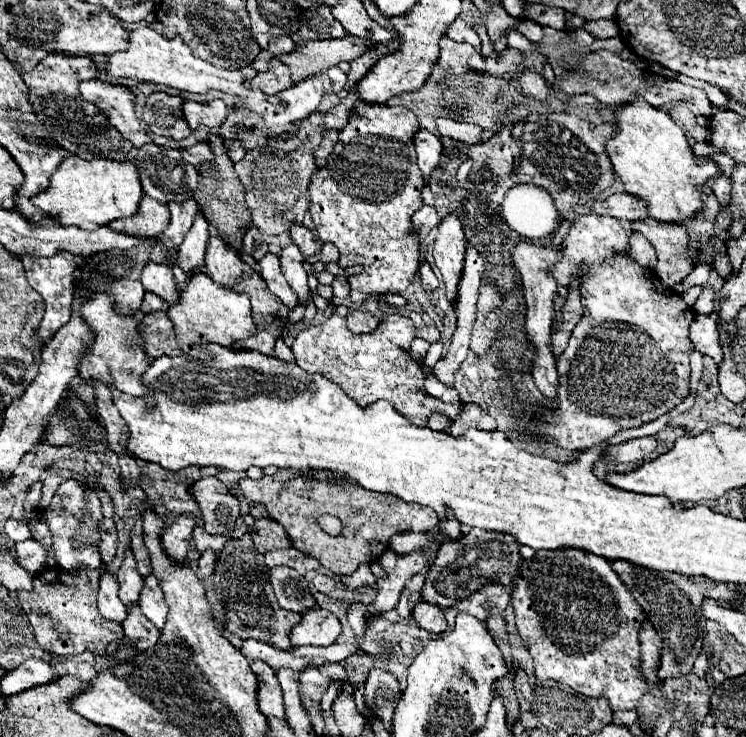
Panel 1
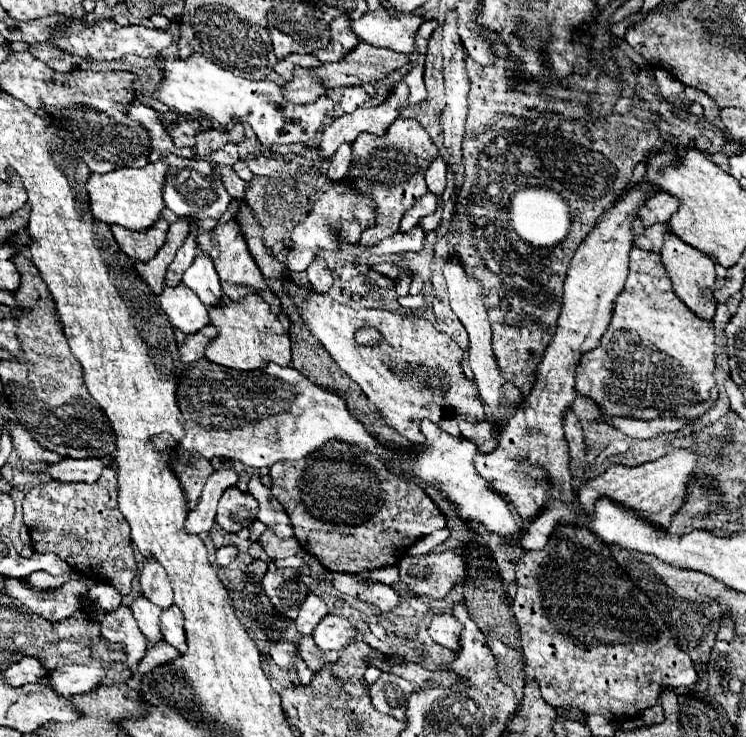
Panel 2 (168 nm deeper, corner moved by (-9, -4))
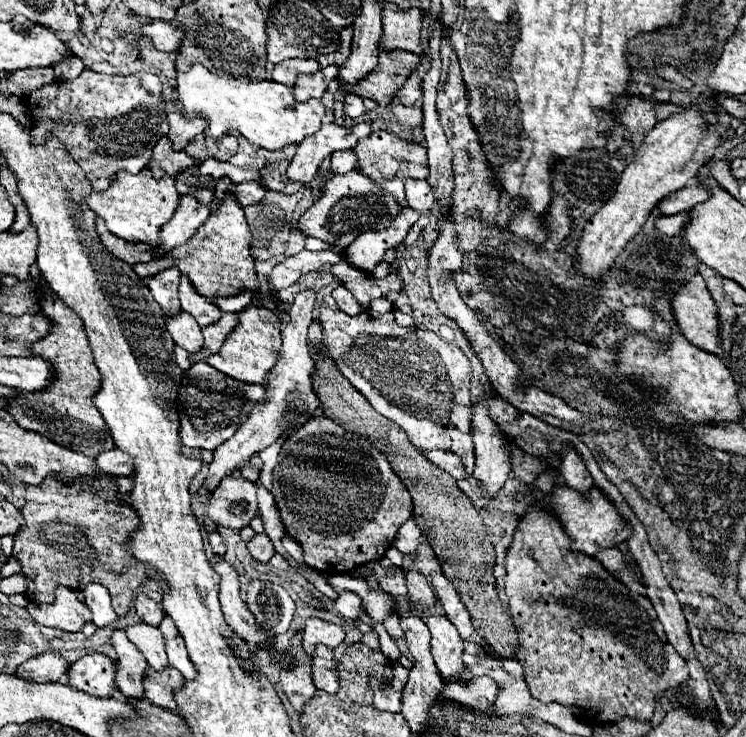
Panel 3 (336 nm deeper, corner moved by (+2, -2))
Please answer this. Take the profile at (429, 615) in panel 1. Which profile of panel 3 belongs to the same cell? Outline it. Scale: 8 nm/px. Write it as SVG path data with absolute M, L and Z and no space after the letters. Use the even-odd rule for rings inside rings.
M443 615L425 617L425 625L431 631L431 655L443 677L443 681L463 681L461 673L463 665L463 641L455 629L455 625Z

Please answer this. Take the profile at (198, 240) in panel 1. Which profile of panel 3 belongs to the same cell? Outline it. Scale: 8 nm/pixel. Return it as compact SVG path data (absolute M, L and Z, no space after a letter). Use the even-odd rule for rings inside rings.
M181 277L181 285L179 285L179 301L181 301L181 311L189 313L195 317L195 321L199 323L199 327L207 327L213 325L221 319L221 311L217 311L217 307L213 307L209 303L207 297L201 297L193 285L189 283L187 277Z

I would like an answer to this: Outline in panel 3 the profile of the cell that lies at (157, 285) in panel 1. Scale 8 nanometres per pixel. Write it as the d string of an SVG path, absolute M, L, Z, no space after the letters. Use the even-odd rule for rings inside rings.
M179 313L177 319L165 319L167 321L167 331L171 333L173 341L183 347L187 353L197 353L203 347L203 335L201 327L189 319L189 315Z

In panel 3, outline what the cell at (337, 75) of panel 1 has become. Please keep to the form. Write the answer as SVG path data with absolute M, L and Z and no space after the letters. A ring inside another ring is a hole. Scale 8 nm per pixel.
M349 93L349 95L347 95L347 99L345 99L345 111L347 111L347 115L349 115L351 119L367 113L367 109L365 109L365 105L363 105L363 99L357 97L355 93Z

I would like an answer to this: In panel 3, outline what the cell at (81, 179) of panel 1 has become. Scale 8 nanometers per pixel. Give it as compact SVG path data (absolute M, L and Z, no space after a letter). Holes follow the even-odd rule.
M145 167L137 175L129 175L127 171L117 175L117 179L109 185L107 191L97 193L93 191L87 197L87 205L91 211L95 211L99 217L105 219L107 229L129 241L129 243L147 243L147 245L159 245L161 227L173 217L181 195L175 189L175 179L165 175L163 179L155 179L151 169Z

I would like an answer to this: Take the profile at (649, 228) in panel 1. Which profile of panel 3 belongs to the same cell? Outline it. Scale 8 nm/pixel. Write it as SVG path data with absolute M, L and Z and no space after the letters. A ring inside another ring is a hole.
M693 275L693 281L677 291L673 313L683 337L691 345L723 357L719 337L719 313L701 275Z

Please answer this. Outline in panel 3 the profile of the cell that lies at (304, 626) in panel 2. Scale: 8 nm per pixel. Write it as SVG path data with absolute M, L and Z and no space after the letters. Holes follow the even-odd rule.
M301 633L293 637L293 649L297 651L297 659L301 659L301 663L297 663L297 667L289 671L281 671L281 685L295 711L301 713L305 703L315 695L317 689L311 679L311 657L305 655L301 647Z

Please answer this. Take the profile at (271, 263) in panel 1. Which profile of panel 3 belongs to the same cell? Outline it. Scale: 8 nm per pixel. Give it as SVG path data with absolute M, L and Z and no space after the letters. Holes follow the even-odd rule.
M331 295L325 297L323 307L319 307L319 321L323 323L323 343L327 345L337 369L351 381L351 385L365 395L365 399L387 419L397 423L409 437L409 441L421 449L451 449L449 427L457 427L463 433L471 431L471 363L465 353L445 343L439 335L417 327L399 327L395 323L393 311L371 313L361 311L361 315L345 315Z

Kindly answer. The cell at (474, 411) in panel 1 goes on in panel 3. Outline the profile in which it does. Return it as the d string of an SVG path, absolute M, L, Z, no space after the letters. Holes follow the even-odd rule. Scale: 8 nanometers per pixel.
M451 427L451 429L453 429L453 431L449 431L451 433L451 439L453 439L451 451L463 459L465 471L471 475L473 473L473 467L475 467L475 455L473 455L471 435L469 433L459 433L455 427Z

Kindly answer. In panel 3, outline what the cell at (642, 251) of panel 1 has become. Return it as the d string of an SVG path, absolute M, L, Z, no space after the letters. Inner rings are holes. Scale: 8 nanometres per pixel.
M677 213L677 215L667 215L667 217L659 217L657 219L657 229L663 233L663 235L667 235L667 237L671 237L671 235L677 235L687 223L689 223L689 213Z

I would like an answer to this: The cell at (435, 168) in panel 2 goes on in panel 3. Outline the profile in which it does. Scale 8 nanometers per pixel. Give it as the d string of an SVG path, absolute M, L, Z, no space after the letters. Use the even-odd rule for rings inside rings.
M405 179L405 201L407 207L415 209L421 215L429 213L433 207L433 191L429 183L425 179Z

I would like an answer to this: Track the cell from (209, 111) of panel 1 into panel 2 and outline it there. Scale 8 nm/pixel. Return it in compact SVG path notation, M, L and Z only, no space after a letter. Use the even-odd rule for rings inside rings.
M218 129L200 131L196 135L196 153L198 155L208 155L208 153L220 149L222 145L226 145L230 141L232 141L232 135L228 131L218 131Z

